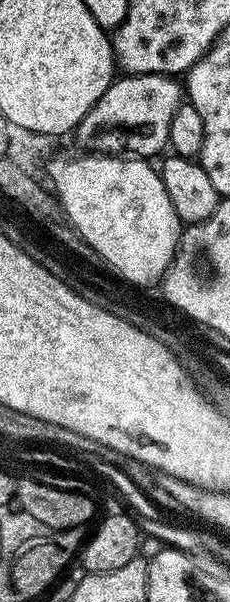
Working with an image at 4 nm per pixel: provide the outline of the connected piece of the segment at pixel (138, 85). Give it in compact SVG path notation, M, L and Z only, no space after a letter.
M131 74L119 77L111 82L104 96L98 98L89 114L82 119L80 133L86 138L102 138L107 151L125 152L130 156L137 156L143 160L153 159L153 154L161 155L167 149L170 140L170 125L172 116L178 106L183 105L184 90L177 77L169 74Z

